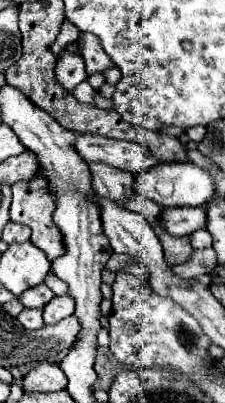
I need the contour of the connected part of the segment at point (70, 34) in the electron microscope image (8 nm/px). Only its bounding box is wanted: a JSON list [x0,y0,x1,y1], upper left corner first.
[50,20,80,57]

